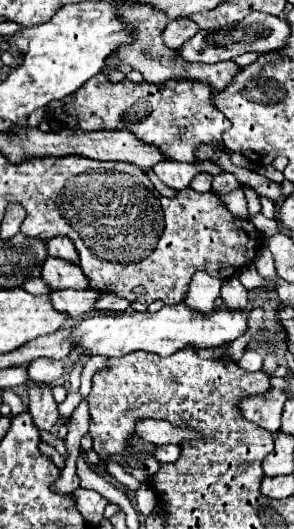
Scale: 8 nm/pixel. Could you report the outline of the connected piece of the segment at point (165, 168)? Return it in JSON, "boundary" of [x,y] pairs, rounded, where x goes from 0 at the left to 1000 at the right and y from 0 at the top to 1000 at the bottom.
{"boundary":[[[541,304],[520,316],[527,331],[575,353],[616,361],[622,353],[643,350],[643,342],[677,331],[677,327],[711,327],[711,331],[752,331],[759,319],[718,304],[670,304],[670,308],[609,308],[609,304]]]}

